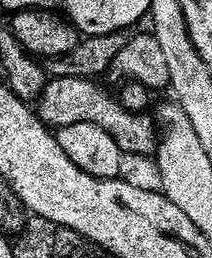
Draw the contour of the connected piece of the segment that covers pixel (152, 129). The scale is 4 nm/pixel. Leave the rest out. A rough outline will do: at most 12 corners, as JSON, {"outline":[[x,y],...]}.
{"outline":[[50,79],[39,115],[50,129],[94,124],[122,153],[152,157],[152,115],[124,108],[97,80]]}

